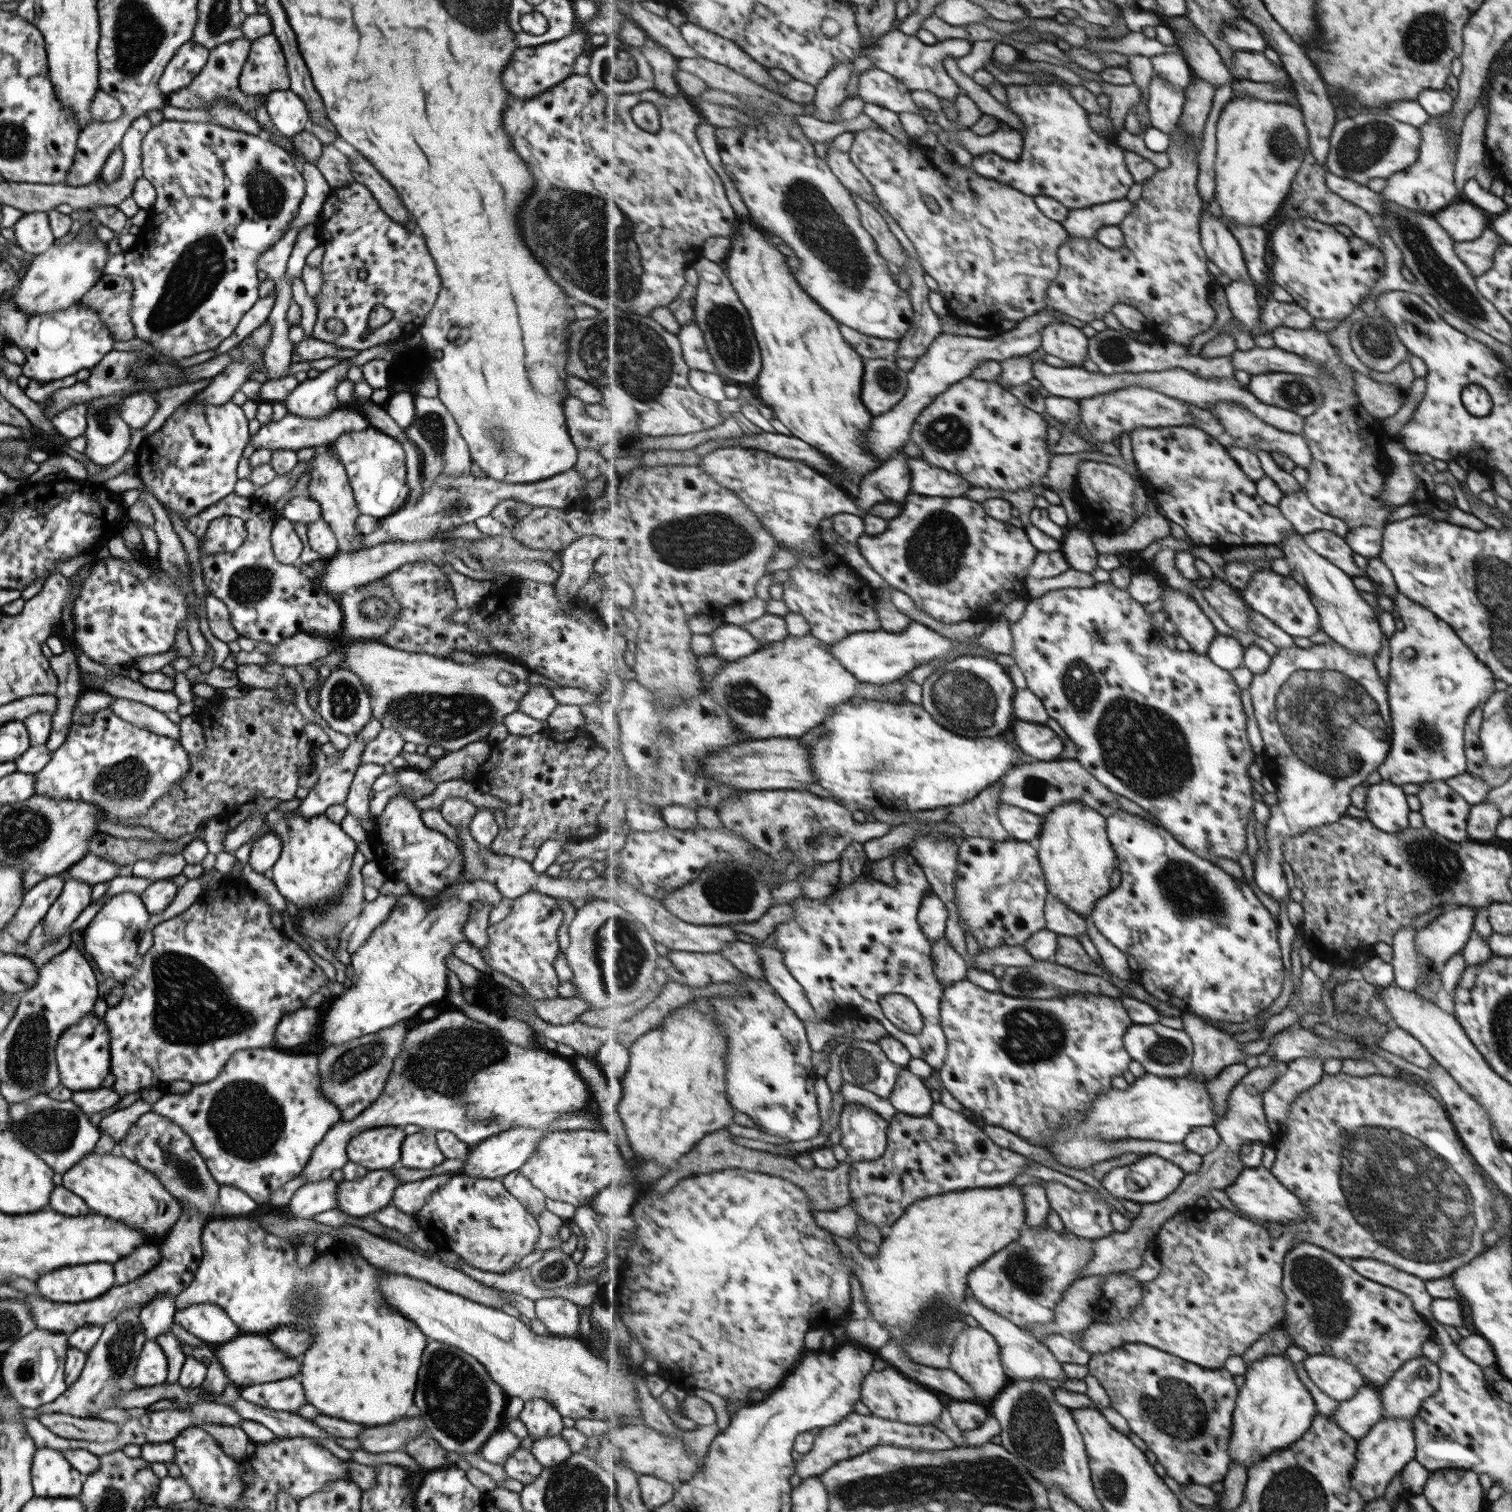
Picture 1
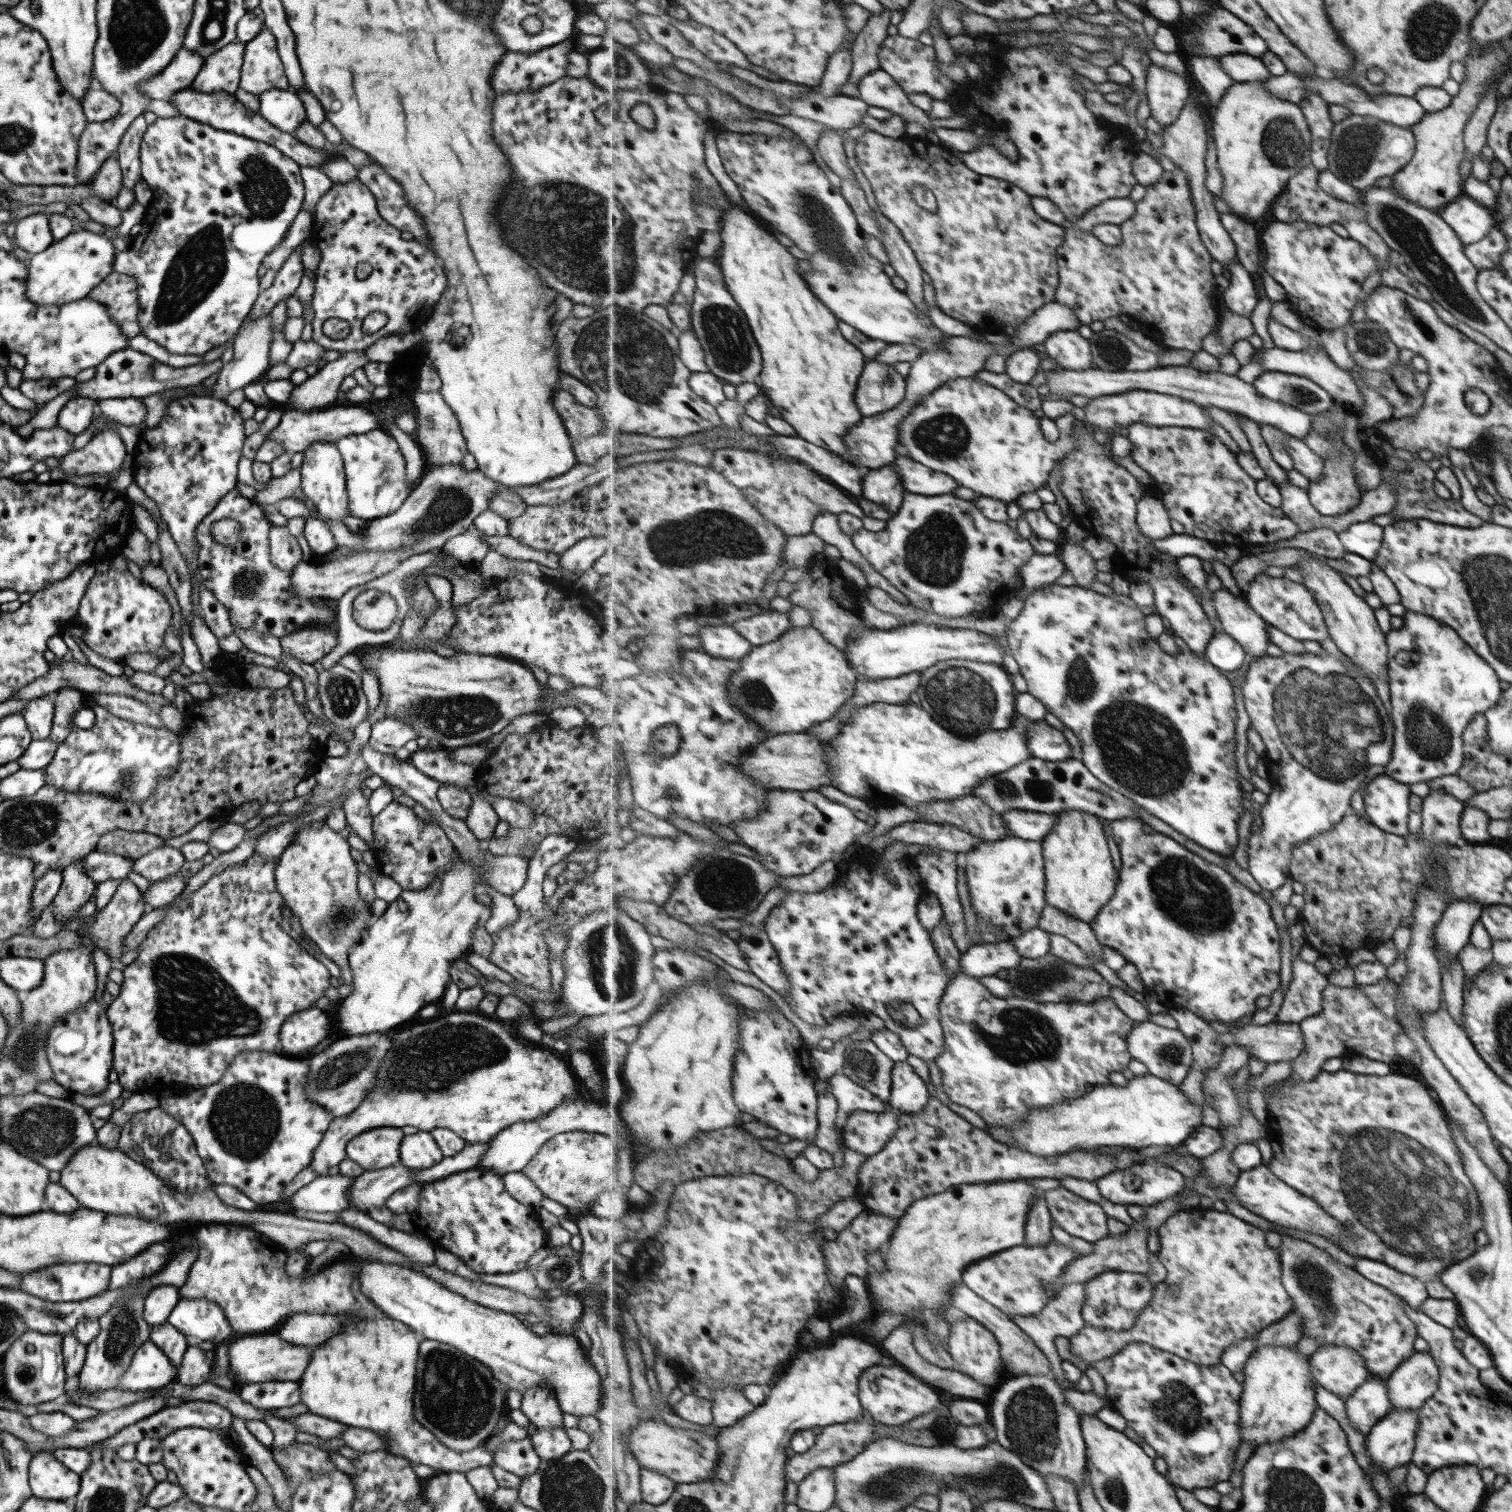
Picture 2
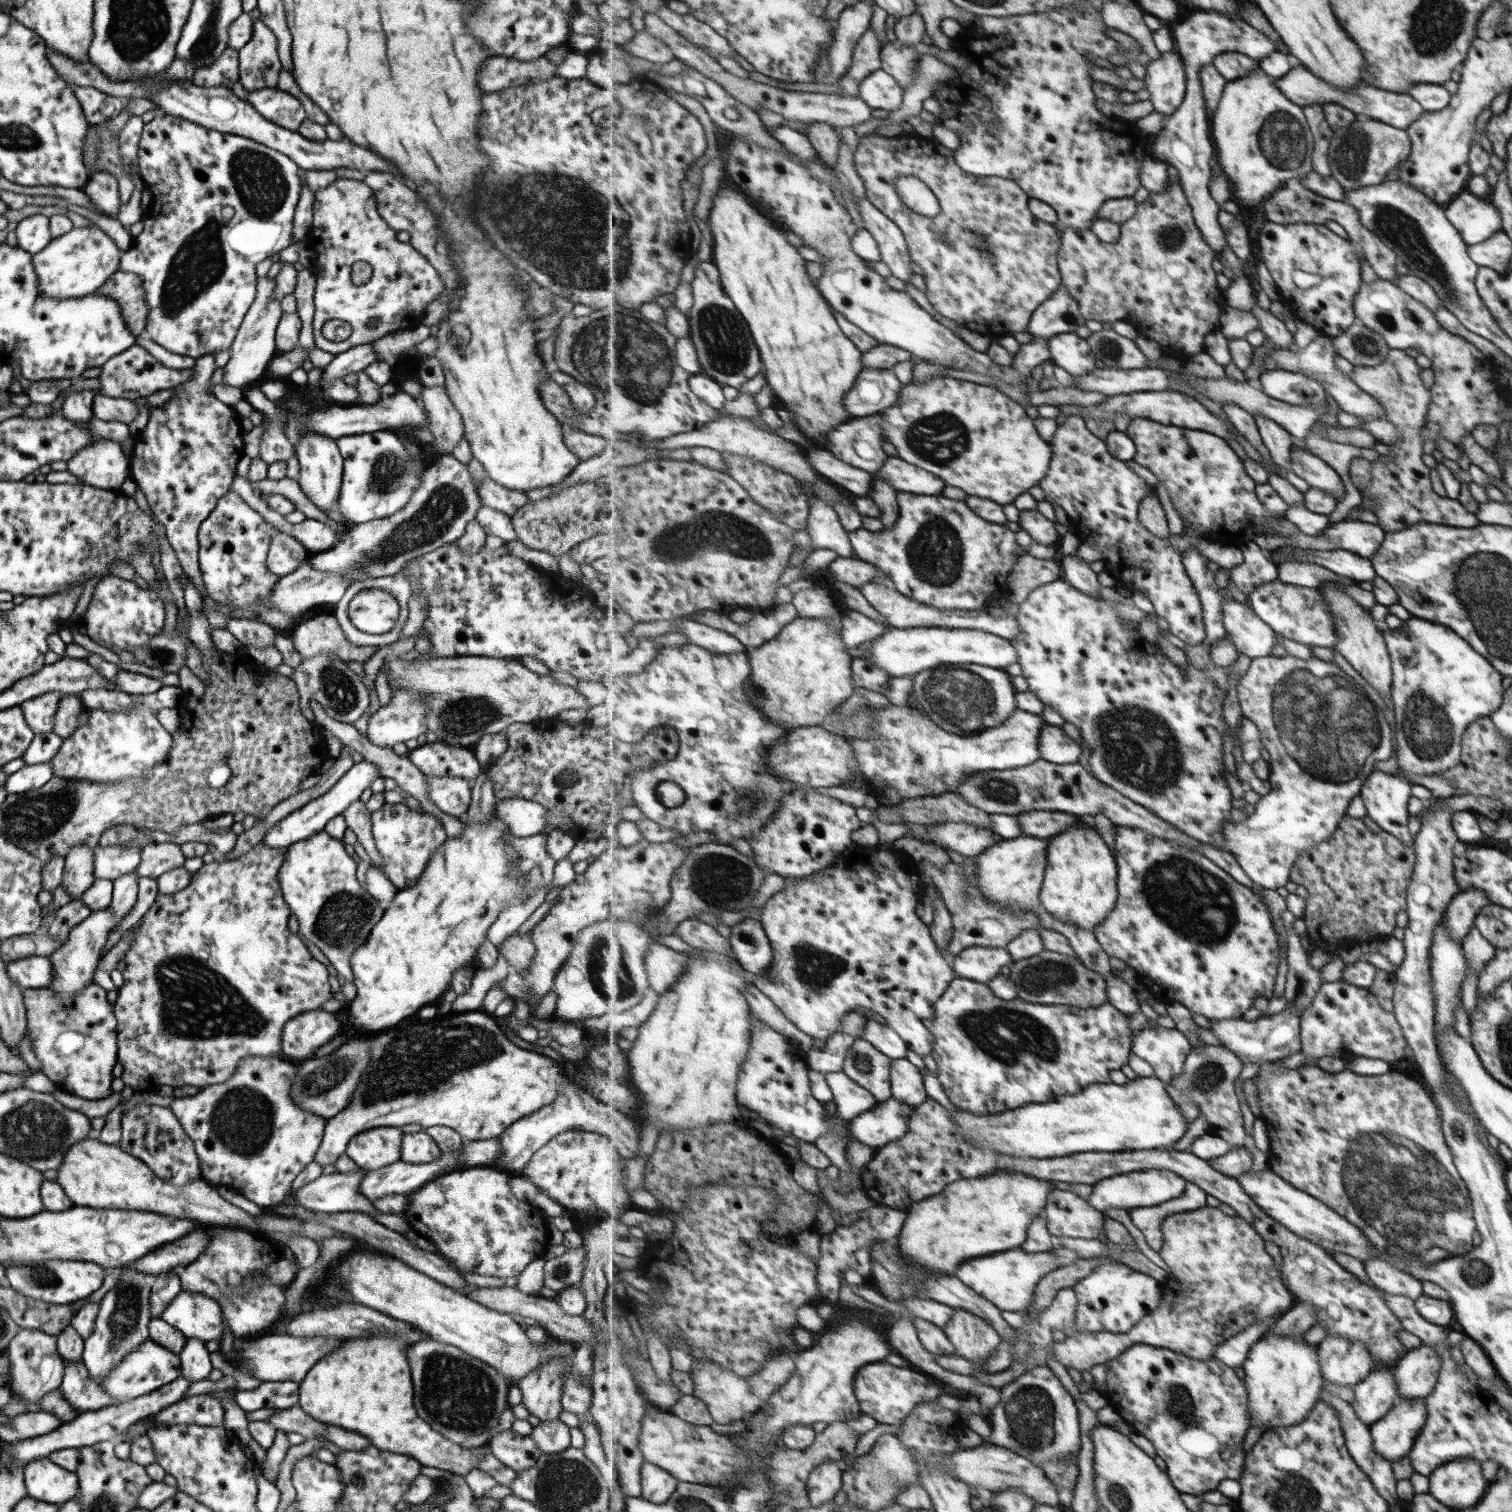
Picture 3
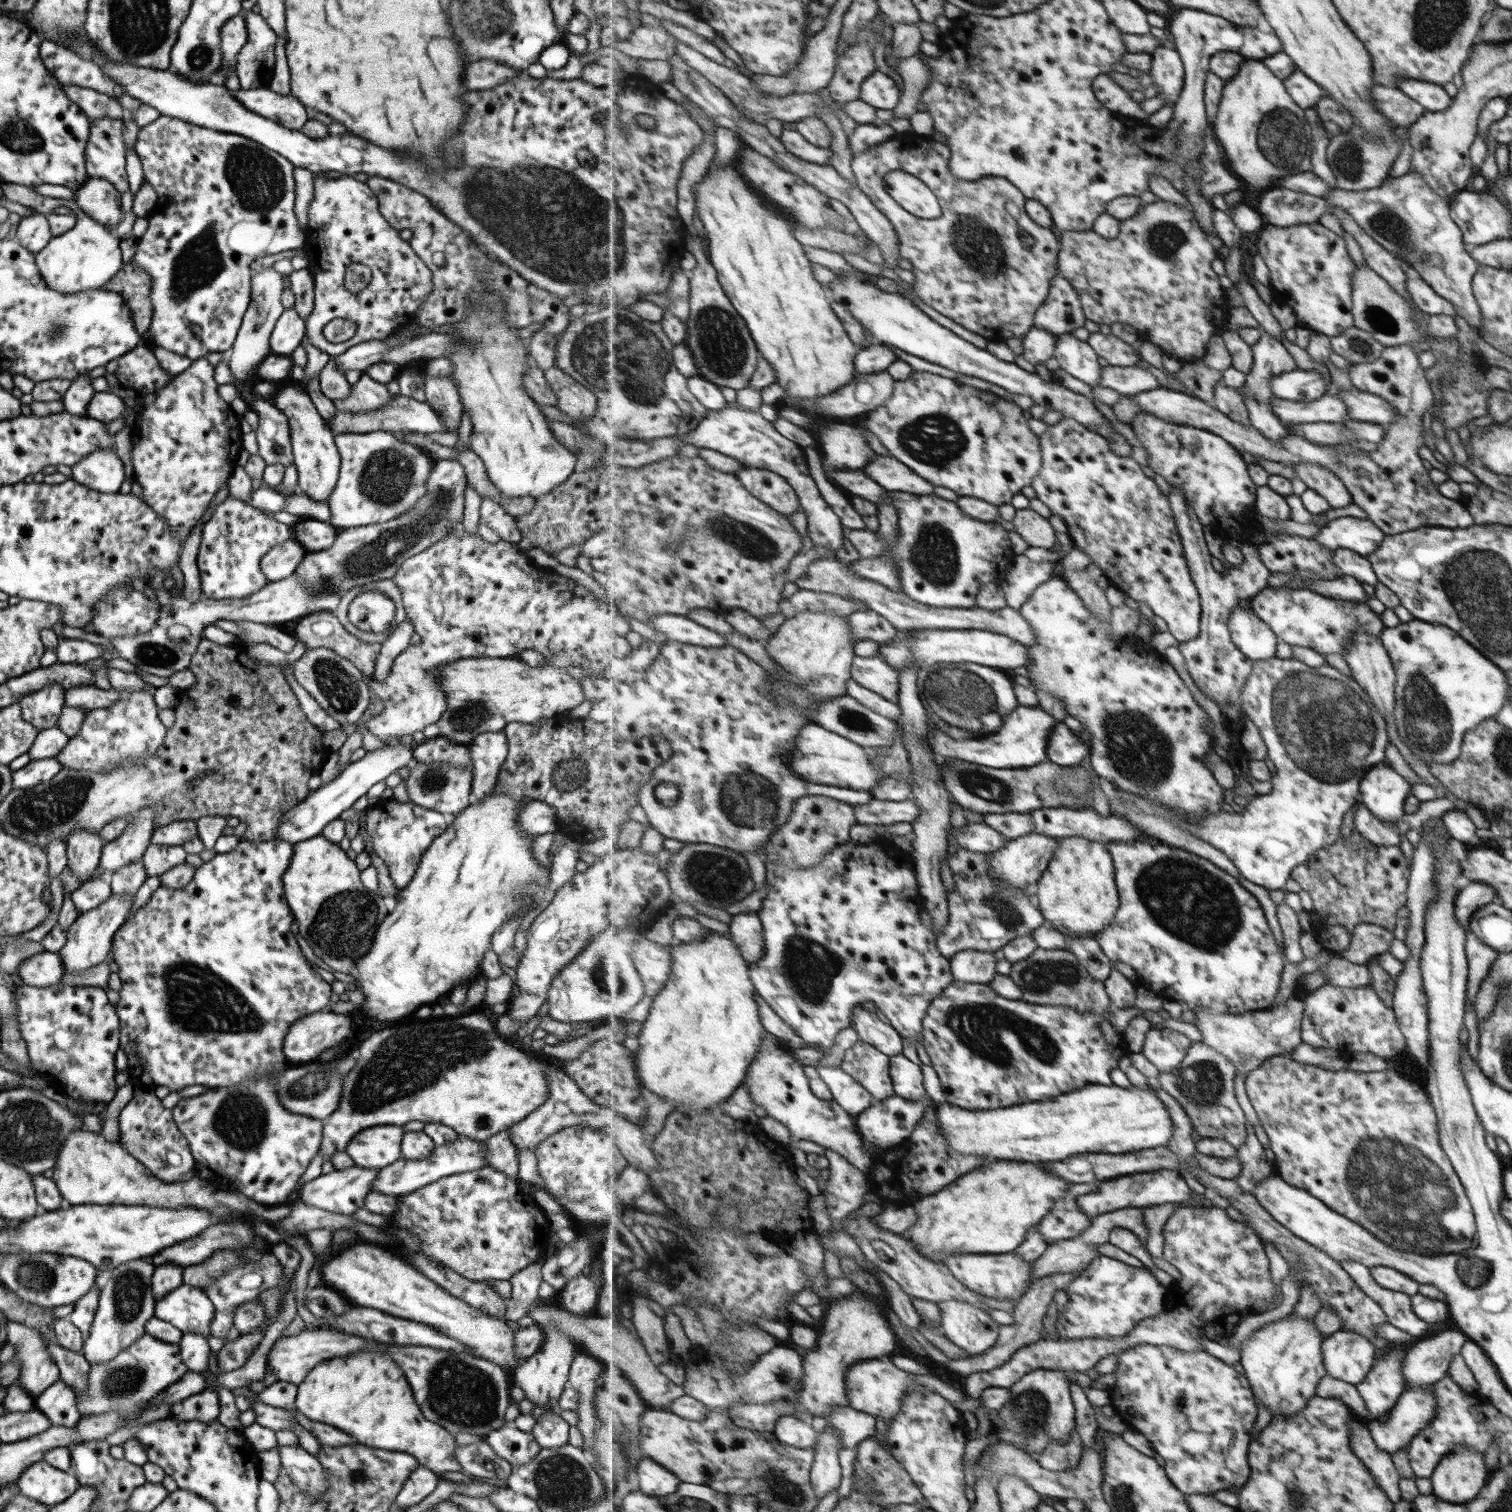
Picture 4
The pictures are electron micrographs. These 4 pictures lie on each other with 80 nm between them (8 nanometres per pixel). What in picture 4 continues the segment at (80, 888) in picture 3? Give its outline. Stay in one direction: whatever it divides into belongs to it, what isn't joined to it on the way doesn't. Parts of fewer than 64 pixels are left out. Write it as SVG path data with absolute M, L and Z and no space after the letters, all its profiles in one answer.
M86 828L72 831L66 842L66 868L75 879L85 881L95 871L102 846L97 831Z

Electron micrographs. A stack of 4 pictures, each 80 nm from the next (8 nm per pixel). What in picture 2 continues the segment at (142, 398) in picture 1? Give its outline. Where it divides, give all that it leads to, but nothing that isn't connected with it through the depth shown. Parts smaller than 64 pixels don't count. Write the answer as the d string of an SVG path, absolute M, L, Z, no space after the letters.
M109 398L97 401L103 418L137 431L137 425L146 418L146 410L139 398Z

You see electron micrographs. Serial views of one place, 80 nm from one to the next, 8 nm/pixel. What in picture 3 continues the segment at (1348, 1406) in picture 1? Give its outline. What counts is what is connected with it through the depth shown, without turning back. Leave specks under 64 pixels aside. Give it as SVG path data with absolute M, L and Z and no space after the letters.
M1374 1367L1367 1377L1351 1387L1352 1409L1363 1425L1381 1419L1398 1400L1393 1367Z

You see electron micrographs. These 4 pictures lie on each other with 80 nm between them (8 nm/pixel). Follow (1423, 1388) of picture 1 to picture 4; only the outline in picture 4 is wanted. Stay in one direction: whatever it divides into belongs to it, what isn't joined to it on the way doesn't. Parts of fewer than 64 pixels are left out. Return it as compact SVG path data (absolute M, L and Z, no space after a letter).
M1447 1328L1412 1343L1401 1362L1405 1386L1423 1389L1441 1381L1446 1376L1449 1361L1453 1355L1460 1354L1466 1340L1462 1331Z

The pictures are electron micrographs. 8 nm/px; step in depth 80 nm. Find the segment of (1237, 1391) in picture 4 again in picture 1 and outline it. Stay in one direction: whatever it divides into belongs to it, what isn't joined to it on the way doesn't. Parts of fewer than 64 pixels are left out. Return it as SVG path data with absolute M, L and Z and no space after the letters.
M1142 1342L1114 1348L1107 1354L1091 1356L1087 1365L1089 1373L1099 1379L1110 1397L1112 1408L1126 1419L1130 1430L1147 1444L1168 1476L1182 1486L1211 1486L1213 1482L1225 1480L1229 1463L1232 1462L1230 1438L1234 1433L1234 1414L1242 1390L1237 1388L1233 1380L1234 1374L1225 1368L1207 1369L1198 1366L1179 1355L1168 1354Z

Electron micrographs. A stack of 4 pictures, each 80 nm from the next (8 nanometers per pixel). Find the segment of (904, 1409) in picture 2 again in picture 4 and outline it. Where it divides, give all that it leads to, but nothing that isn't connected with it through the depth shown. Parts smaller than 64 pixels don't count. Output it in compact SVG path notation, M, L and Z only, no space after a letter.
M889 1357L869 1359L851 1365L849 1373L846 1375L847 1396L850 1406L855 1408L855 1410L867 1412L875 1417L881 1417L886 1423L891 1423L899 1415L899 1412L902 1411L903 1401L907 1398L907 1393L911 1389L921 1389L921 1387L943 1396L955 1404L957 1408L961 1406L961 1401L968 1399L965 1391L962 1392L957 1390L955 1386L945 1384L939 1377L909 1374L909 1372L897 1368Z

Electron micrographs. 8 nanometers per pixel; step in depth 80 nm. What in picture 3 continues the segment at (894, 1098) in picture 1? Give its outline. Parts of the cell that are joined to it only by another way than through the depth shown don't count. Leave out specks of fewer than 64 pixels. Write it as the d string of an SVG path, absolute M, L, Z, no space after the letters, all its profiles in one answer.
M906 1058L892 1059L891 1080L893 1097L903 1104L916 1108L929 1097L922 1070Z

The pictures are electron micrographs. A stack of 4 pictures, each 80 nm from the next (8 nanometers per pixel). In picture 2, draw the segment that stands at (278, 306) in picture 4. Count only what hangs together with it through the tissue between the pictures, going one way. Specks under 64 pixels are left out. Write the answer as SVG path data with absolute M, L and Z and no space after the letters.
M270 313L252 318L247 316L242 322L239 331L234 335L233 357L227 363L222 363L220 371L217 373L215 383L210 386L211 396L217 401L222 401L224 396L234 390L243 389L246 384L255 381L261 376L268 366L268 350L271 342L272 324L270 323Z

